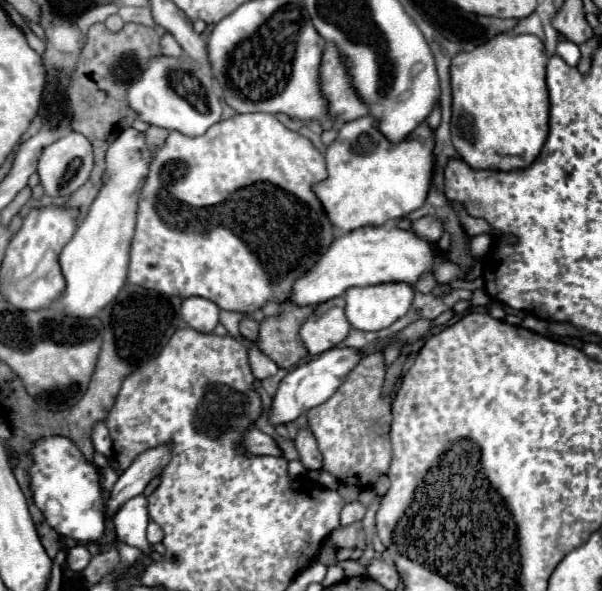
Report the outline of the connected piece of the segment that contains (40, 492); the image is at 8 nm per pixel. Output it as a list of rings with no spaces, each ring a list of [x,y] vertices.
[[[47,437],[31,449],[33,467],[31,489],[35,505],[43,511],[49,525],[63,537],[79,543],[99,541],[105,533],[105,503],[99,487],[99,471],[67,437]]]

